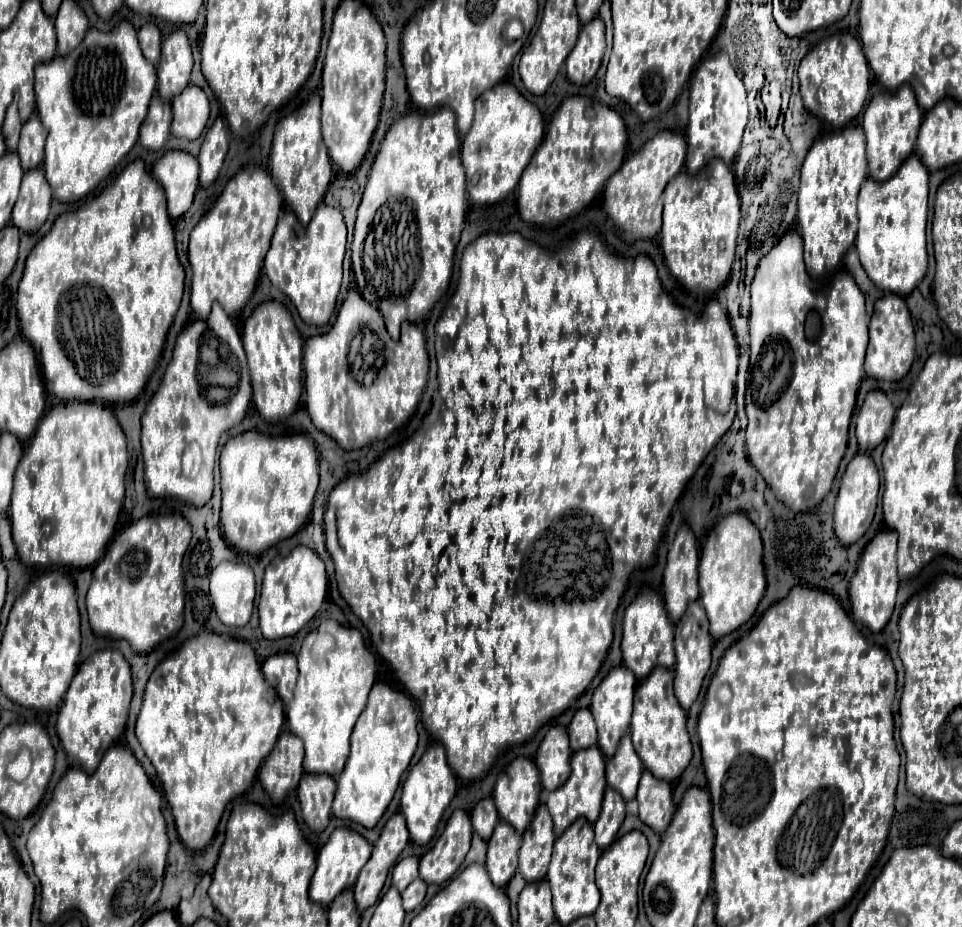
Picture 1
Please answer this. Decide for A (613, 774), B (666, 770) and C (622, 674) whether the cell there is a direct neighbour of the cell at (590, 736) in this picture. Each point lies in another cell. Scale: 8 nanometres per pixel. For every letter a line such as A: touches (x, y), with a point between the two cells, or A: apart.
A: apart
B: apart
C: touches (595, 726)

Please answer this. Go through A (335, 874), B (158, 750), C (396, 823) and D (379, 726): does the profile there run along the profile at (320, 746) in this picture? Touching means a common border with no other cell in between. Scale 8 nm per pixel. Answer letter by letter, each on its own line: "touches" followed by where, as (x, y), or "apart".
A: apart
B: touches (285, 718)
C: apart
D: touches (353, 728)

